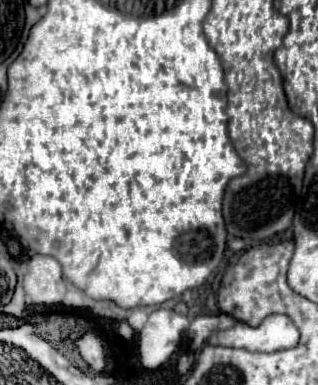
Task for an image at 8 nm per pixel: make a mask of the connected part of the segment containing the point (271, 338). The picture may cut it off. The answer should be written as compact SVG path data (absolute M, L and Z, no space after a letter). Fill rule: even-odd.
M272 314L256 328L236 322L236 326L228 330L214 332L208 338L208 344L246 348L252 352L276 352L294 348L298 344L298 338L300 338L298 328L290 322L288 316Z

